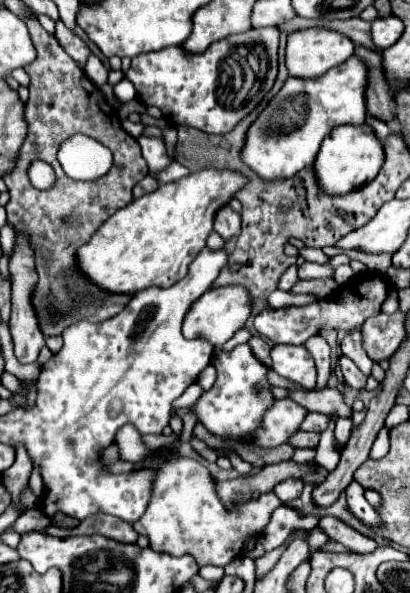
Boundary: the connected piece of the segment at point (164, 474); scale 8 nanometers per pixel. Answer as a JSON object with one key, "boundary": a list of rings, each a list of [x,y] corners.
{"boundary":[[[177,454],[157,468],[153,498],[145,514],[133,524],[139,534],[149,536],[149,544],[157,552],[169,552],[173,556],[193,554],[199,566],[213,564],[225,566],[229,560],[243,554],[243,540],[249,534],[259,534],[267,524],[271,510],[281,506],[275,492],[265,492],[259,500],[249,500],[233,510],[223,508],[215,494],[215,480],[209,470],[199,462],[189,458],[179,458]]]}

